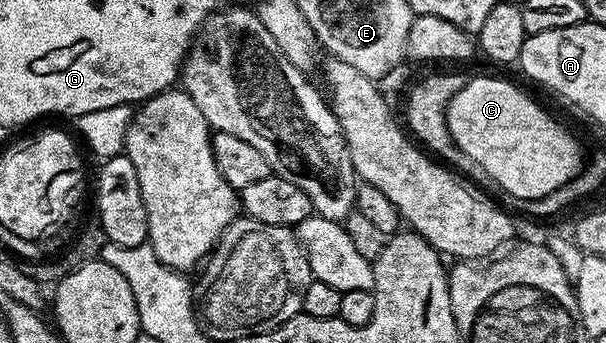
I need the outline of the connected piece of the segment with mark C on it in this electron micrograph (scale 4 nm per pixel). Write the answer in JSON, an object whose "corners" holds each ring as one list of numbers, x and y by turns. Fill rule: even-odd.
{"corners":[[498,76,467,79,460,94,456,94,446,108,446,125,454,139,454,146,468,154,468,158,476,161,487,177,491,176,518,202,552,194,552,190,573,180,584,167,584,156,582,160,582,148,577,138,564,125,557,124,528,93,521,92,512,81,501,80]]}

